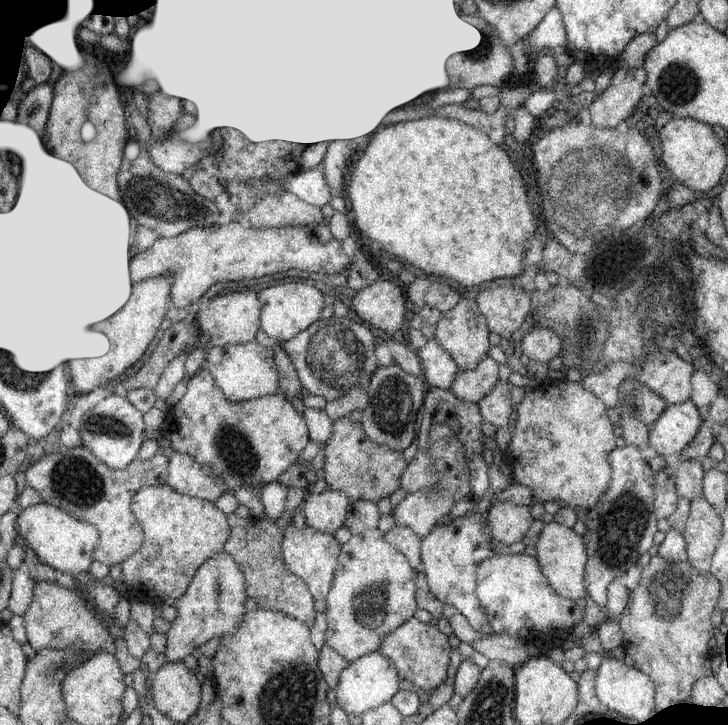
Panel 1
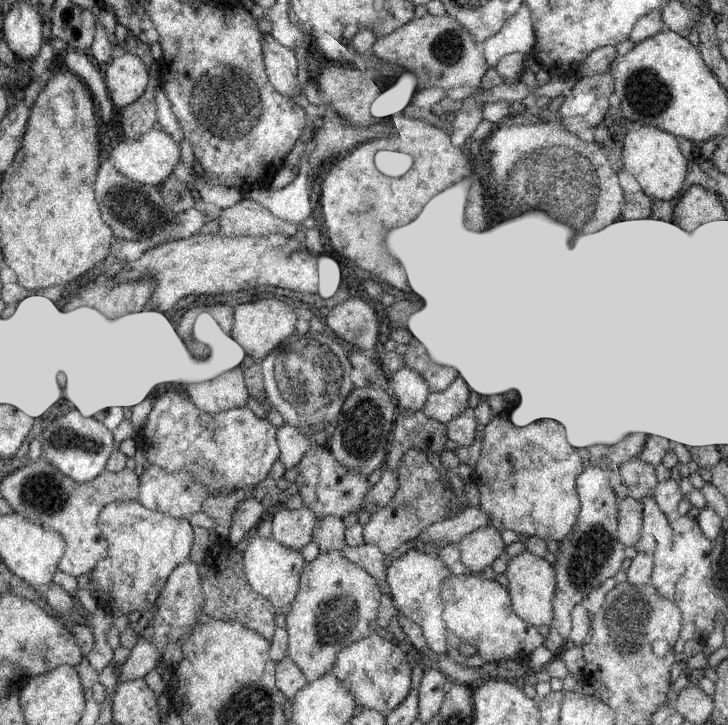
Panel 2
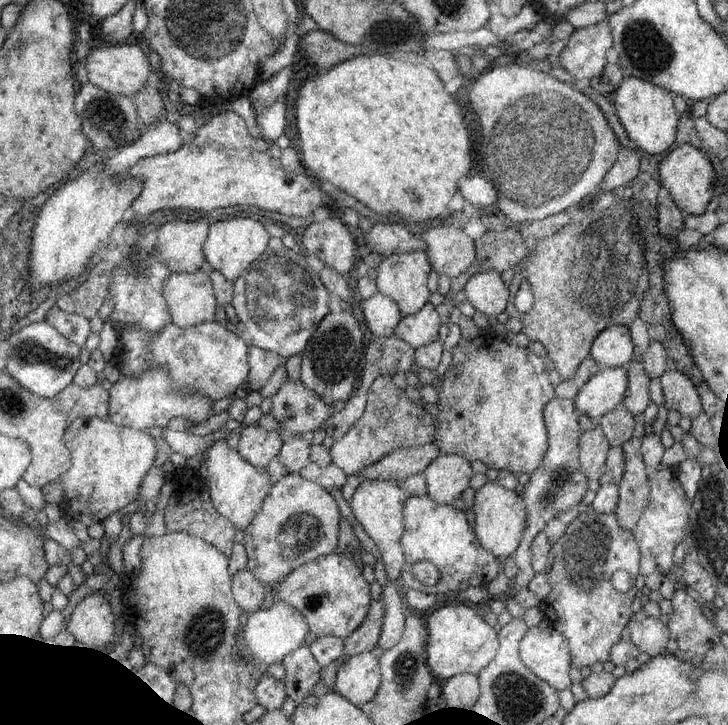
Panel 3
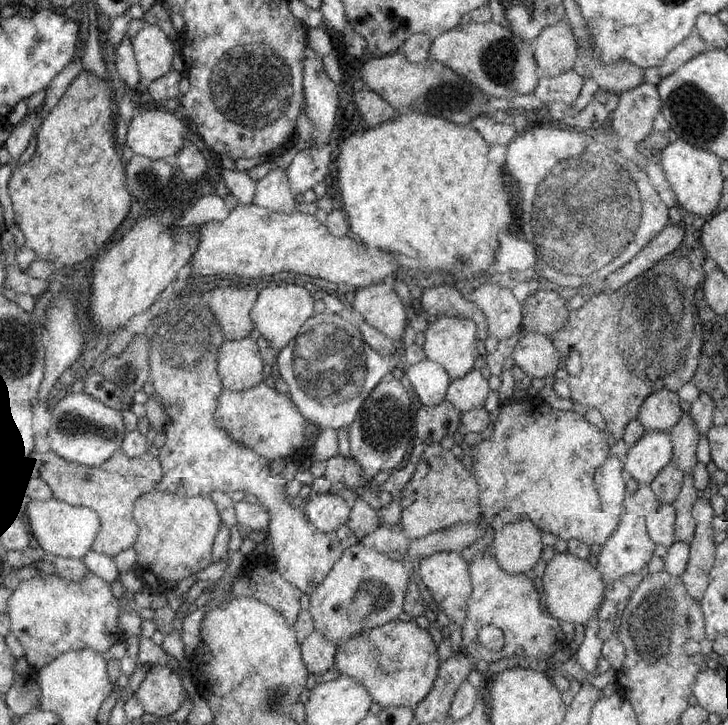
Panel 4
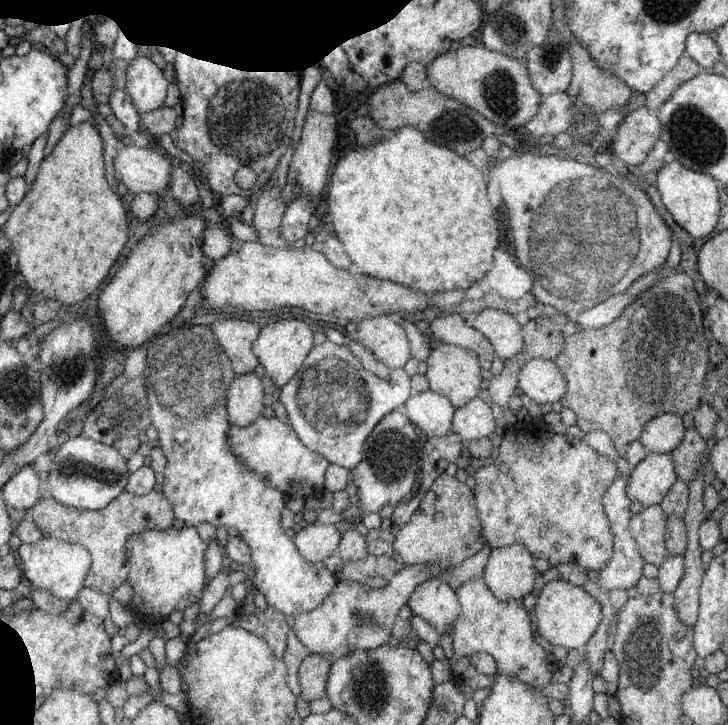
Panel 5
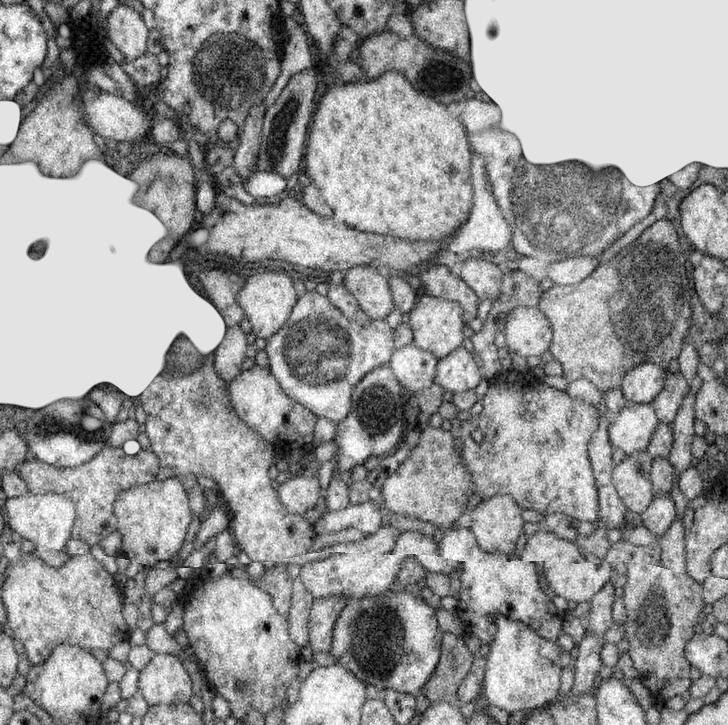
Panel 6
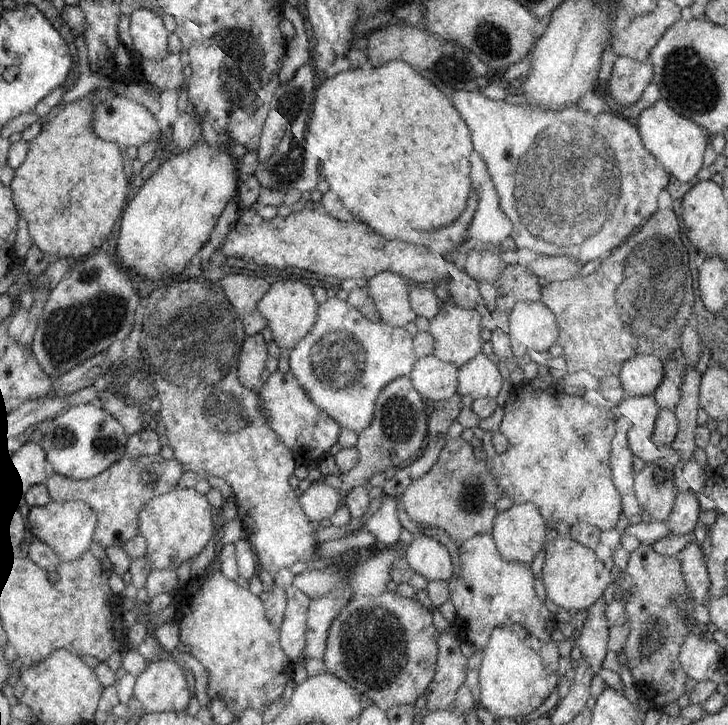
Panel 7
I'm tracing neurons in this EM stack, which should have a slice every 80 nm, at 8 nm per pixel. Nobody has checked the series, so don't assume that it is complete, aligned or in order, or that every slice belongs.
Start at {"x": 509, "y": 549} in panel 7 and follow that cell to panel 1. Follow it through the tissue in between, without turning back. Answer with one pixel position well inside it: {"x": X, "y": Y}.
{"x": 508, "y": 522}

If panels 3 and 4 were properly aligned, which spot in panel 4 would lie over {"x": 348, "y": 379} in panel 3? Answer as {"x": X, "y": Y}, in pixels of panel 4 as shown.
{"x": 397, "y": 445}

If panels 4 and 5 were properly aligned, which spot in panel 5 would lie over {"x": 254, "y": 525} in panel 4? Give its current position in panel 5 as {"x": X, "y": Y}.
{"x": 244, "y": 558}

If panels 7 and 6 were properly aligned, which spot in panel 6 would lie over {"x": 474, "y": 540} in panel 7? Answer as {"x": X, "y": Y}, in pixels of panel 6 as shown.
{"x": 453, "y": 531}

